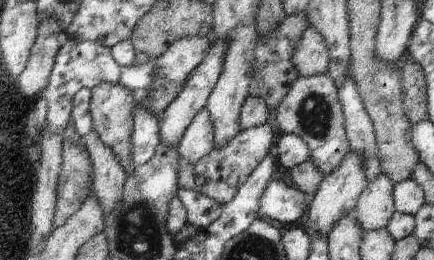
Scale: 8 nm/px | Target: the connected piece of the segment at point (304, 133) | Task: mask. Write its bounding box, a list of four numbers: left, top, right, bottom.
[276,74,350,177]

